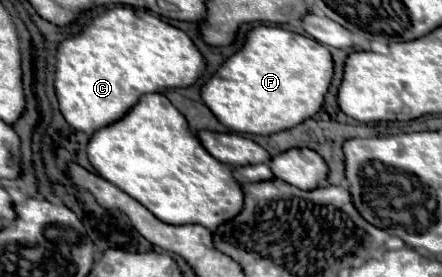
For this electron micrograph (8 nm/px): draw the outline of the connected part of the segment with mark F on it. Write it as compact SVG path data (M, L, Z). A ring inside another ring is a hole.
M259 26L247 34L245 46L203 86L201 96L227 128L241 134L271 136L319 114L333 80L333 58L317 40L275 26Z

